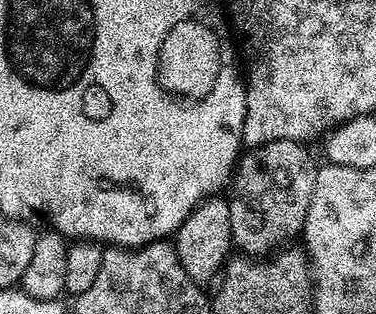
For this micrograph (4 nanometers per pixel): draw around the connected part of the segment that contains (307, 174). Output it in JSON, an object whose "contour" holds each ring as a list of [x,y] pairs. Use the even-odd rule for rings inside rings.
{"contour":[[[273,140],[269,144],[261,144],[244,149],[235,164],[235,172],[229,183],[229,224],[231,240],[239,246],[244,255],[267,256],[280,248],[286,247],[290,238],[298,239],[303,232],[305,216],[309,212],[309,200],[315,183],[317,162],[311,159],[308,147],[293,140]]]}

